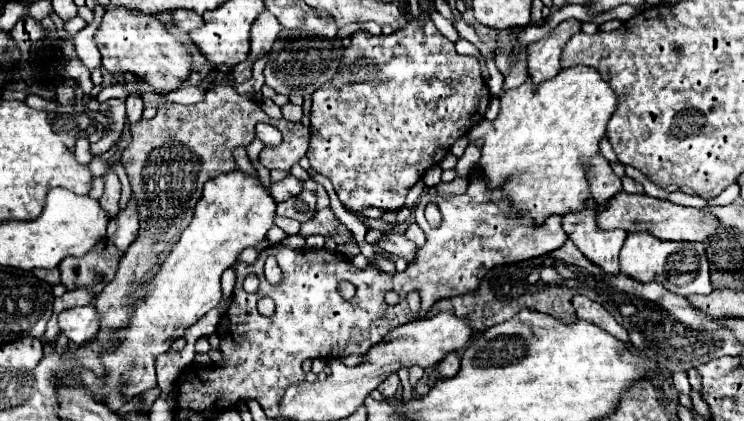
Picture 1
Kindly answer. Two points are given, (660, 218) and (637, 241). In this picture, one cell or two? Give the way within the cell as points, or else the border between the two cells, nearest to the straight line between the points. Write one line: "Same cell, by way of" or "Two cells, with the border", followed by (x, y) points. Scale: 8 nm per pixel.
Two cells, with the border (629, 233), (637, 231), (648, 231), (649, 233), (652, 233), (656, 238), (661, 238), (662, 240), (690, 242), (700, 241), (704, 243)

